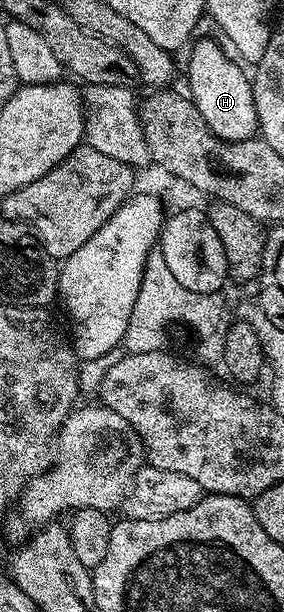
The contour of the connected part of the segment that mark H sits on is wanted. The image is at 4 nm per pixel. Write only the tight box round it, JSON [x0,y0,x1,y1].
[186,38,259,142]

